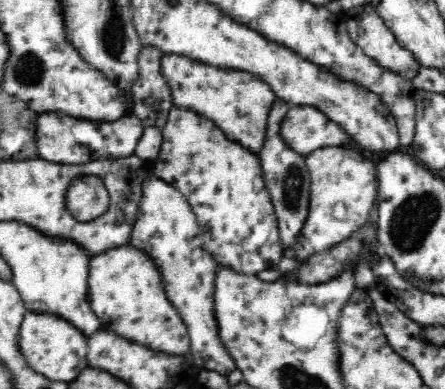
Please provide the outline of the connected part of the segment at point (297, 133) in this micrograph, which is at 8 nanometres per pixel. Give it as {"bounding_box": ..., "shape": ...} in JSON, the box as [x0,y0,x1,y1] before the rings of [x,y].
{"bounding_box":[279,107,351,155],"shape":[[[292,107],[279,123],[280,138],[286,146],[298,155],[308,155],[312,151],[321,148],[334,147],[351,147],[344,145],[348,137],[340,135],[340,127],[337,123],[332,123],[324,113],[316,111],[314,107]]]}

